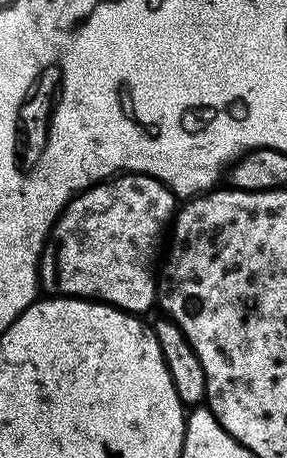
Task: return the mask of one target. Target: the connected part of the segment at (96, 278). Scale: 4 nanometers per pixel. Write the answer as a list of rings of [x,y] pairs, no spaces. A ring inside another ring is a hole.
[[[138,172],[118,174],[77,193],[57,217],[41,252],[40,287],[57,298],[91,300],[130,314],[142,314],[154,307],[157,298],[153,255],[161,231],[166,231],[174,216],[172,190]]]

